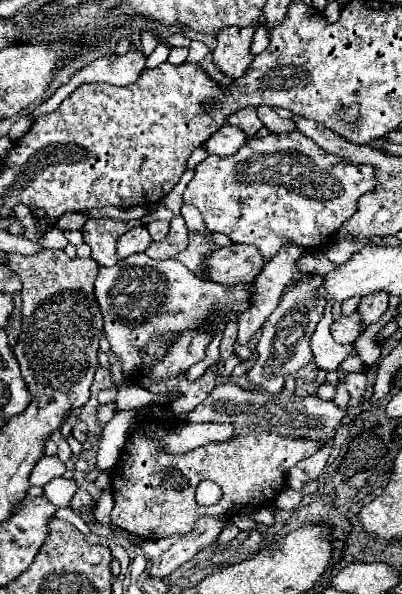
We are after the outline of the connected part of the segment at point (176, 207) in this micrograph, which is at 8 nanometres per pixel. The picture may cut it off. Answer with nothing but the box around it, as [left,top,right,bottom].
[160,169,194,216]

